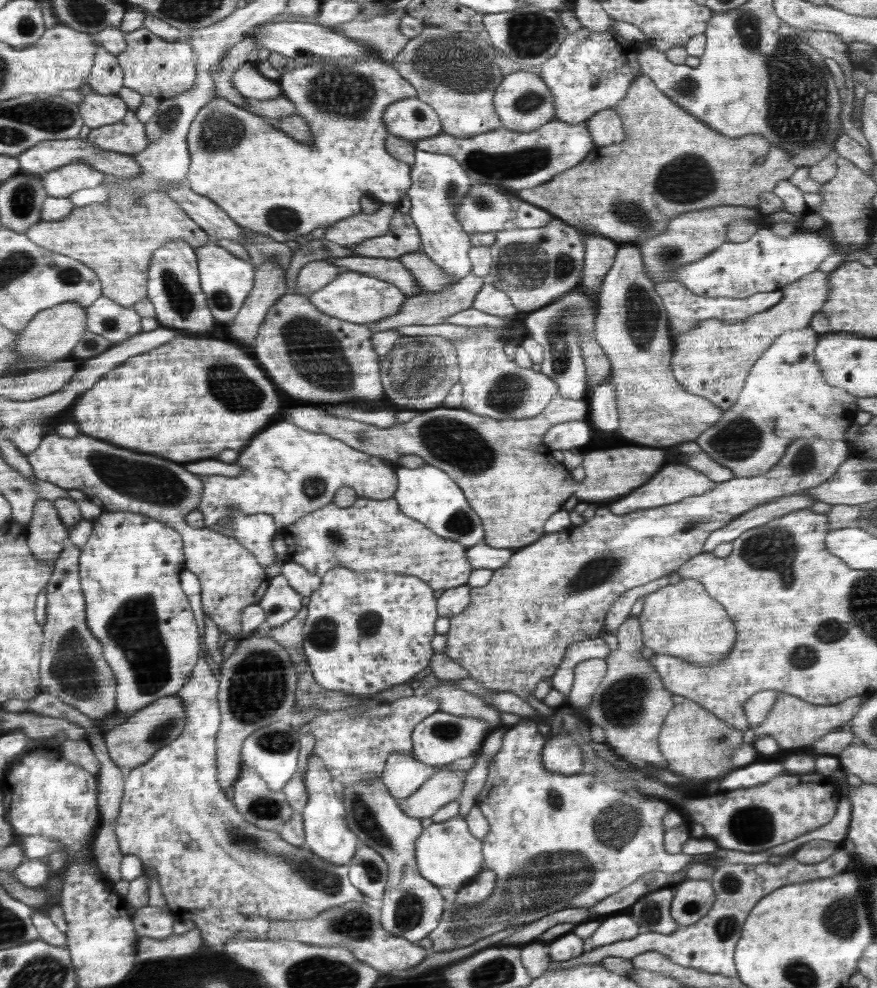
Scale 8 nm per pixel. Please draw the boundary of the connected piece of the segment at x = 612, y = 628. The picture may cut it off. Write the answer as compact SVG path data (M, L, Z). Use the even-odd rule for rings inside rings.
M670 573L666 574L666 576L662 576L662 578L658 580L653 580L652 582L624 592L621 598L618 598L618 600L610 606L610 610L603 621L604 628L602 628L602 633L608 632L616 634L622 622L630 615L630 610L632 610L634 603L638 602L640 598L644 598L647 594L656 592L659 588L664 588L666 585L670 584L670 582L668 582L668 577L670 577Z

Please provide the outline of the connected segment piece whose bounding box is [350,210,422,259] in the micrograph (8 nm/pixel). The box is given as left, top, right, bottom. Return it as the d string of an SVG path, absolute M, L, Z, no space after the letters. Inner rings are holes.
M398 210L392 215L389 230L382 237L350 245L355 256L392 259L417 252L421 248L419 231L413 226L411 216Z

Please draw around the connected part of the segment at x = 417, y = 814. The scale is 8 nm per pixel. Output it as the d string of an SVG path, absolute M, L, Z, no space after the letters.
M442 769L426 779L416 792L402 800L400 809L414 819L431 818L442 806L460 798L467 770Z

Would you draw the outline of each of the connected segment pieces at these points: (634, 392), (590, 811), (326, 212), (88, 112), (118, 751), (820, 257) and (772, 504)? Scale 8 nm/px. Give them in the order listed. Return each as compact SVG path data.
M618 244L614 264L604 277L599 294L599 310L595 323L595 340L604 350L611 364L612 382L616 392L616 406L619 416L617 436L620 440L636 442L647 447L674 446L680 442L695 441L702 432L712 427L724 415L724 410L714 406L710 400L686 392L674 378L671 369L673 356L672 340L668 330L668 314L654 290L654 283L644 270L643 259L637 244Z
M522 719L507 729L502 740L502 748L490 761L486 782L476 798L476 806L489 824L488 834L481 841L483 852L488 862L494 864L497 873L492 895L486 901L472 905L472 907L470 905L462 907L456 901L445 900L446 904L440 923L429 935L433 944L430 951L443 952L472 946L481 938L488 938L511 926L536 922L548 914L558 912L558 908L560 910L592 908L607 896L618 892L640 876L653 870L660 870L660 872L671 875L688 864L702 863L714 867L718 864L762 864L762 862L766 864L774 856L782 856L782 858L793 856L802 844L806 844L810 840L829 840L841 845L850 828L852 803L848 798L841 797L836 816L832 818L831 822L820 826L814 832L807 832L780 846L758 853L727 851L718 847L714 852L706 854L687 855L680 852L677 855L671 855L666 851L663 841L667 831L663 825L663 817L670 812L669 804L658 798L650 797L650 795L636 798L630 794L622 794L620 790L608 786L601 778L588 770L573 775L548 772L542 764L542 750L546 740L538 730L538 723L534 719Z
M366 55L366 57L360 57L360 59L350 59L350 57L342 57L332 62L327 60L318 60L316 63L305 64L301 67L296 66L294 70L285 72L280 76L279 80L281 86L282 95L292 104L295 104L298 115L300 115L310 126L310 132L312 132L312 143L298 143L298 141L291 136L288 136L285 132L282 132L278 127L271 126L271 122L263 117L256 116L250 111L238 105L232 104L230 101L214 96L210 102L206 103L196 114L192 124L190 125L189 132L187 134L188 150L191 156L190 166L186 171L186 181L189 183L189 187L193 192L198 195L206 196L210 198L226 215L240 227L248 228L250 231L258 234L266 234L271 238L274 238L277 242L286 243L287 241L294 241L296 237L303 236L309 237L309 235L316 228L331 227L338 223L340 220L349 218L361 214L360 200L364 198L372 198L380 204L399 205L399 202L407 194L412 179L410 179L410 165L401 160L398 160L386 150L386 138L388 129L386 129L386 123L384 123L384 112L390 104L397 100L406 100L408 98L414 98L417 96L417 90L405 79L398 74L398 71L394 67L386 64L376 56Z
M88 80L76 87L84 99L78 105L81 116L85 120L85 128L96 129L121 122L129 114L129 105L118 94L102 95L90 87Z
M174 694L156 700L136 715L129 716L126 722L103 733L103 742L109 751L110 759L126 772L146 763L160 748L173 742L184 729L184 723L186 720L182 702L179 696Z
M770 227L760 228L748 241L726 242L704 259L680 266L669 274L670 282L682 282L698 296L746 298L758 292L774 292L810 275L838 248L815 231L795 230L779 238Z
M797 493L778 497L758 507L754 507L754 509L732 519L726 526L711 532L708 538L706 538L704 547L702 547L702 553L710 554L719 544L732 543L746 530L758 528L758 526L762 526L762 524L766 524L770 520L780 518L789 512L806 509L812 503L816 503L812 496Z

